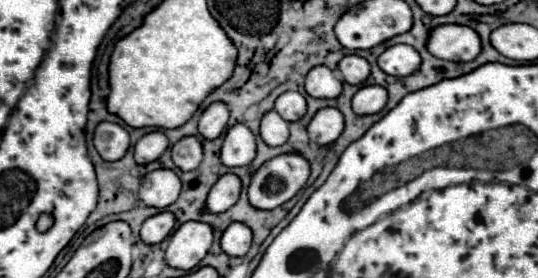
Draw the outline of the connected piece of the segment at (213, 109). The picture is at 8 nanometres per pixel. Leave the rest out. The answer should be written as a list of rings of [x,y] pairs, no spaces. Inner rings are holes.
[[[213,102],[205,108],[205,112],[201,114],[201,120],[199,120],[199,134],[203,138],[217,138],[225,126],[227,126],[227,120],[229,120],[229,108],[227,104],[223,102]]]

